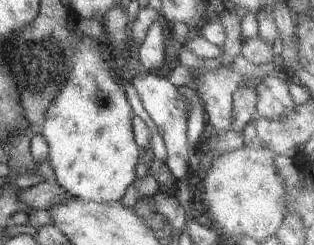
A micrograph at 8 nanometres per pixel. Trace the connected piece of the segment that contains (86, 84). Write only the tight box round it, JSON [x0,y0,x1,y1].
[42,28,142,203]

